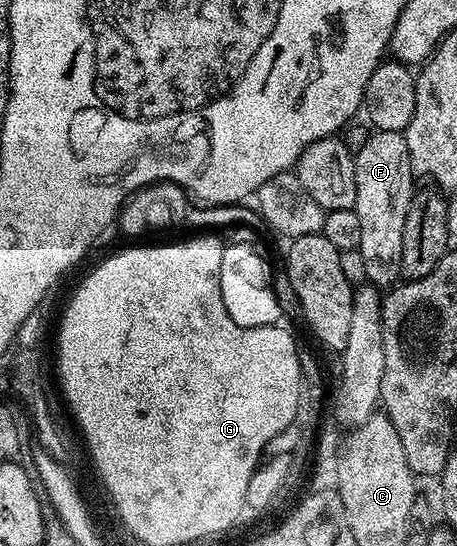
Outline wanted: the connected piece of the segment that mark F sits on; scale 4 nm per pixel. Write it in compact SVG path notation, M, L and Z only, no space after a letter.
M375 130L355 154L355 211L360 220L361 241L358 250L364 257L367 280L379 289L393 286L401 276L404 221L407 220L411 197L416 190L416 176L408 155L406 136L398 131Z

